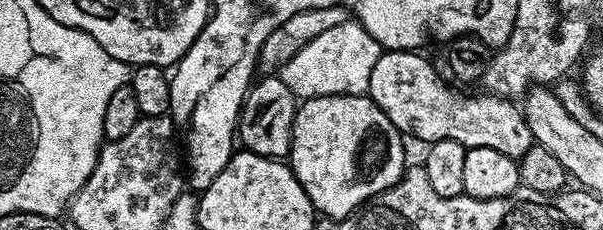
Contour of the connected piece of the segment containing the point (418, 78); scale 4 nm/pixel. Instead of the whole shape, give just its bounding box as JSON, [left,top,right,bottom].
[368,50,535,160]

